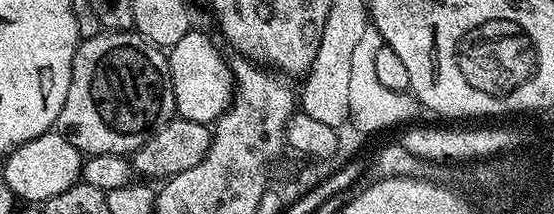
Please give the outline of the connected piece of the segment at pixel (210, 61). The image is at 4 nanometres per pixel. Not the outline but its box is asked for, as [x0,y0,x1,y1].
[169,28,234,124]

